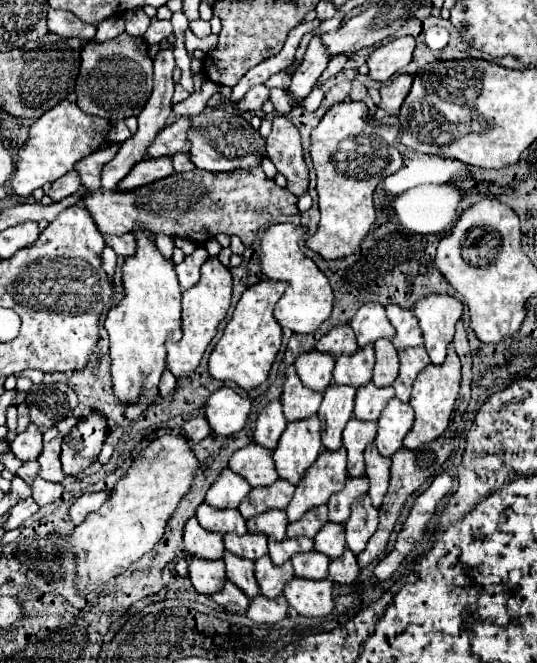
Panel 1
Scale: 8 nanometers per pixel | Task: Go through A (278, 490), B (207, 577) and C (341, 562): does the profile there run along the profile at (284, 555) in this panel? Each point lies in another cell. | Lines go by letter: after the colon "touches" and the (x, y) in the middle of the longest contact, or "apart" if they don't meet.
A: apart
B: apart
C: apart

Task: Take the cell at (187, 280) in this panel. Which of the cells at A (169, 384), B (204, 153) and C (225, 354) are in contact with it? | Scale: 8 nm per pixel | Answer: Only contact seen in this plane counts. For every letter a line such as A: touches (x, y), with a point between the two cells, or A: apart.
A: apart
B: apart
C: apart

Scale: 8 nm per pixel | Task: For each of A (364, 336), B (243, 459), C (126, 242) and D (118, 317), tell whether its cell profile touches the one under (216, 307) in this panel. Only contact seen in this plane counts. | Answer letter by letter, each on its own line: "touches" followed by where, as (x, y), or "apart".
A: apart
B: apart
C: apart
D: touches (180, 328)

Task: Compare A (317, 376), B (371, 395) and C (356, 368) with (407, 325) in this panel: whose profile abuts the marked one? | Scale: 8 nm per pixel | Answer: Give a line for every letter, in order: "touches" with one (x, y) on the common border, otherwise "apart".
A: apart
B: apart
C: apart

